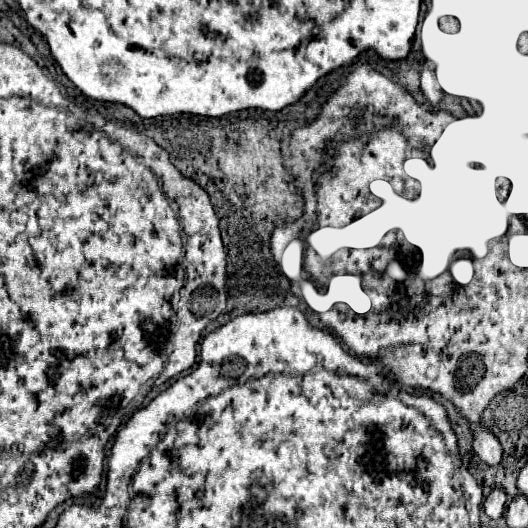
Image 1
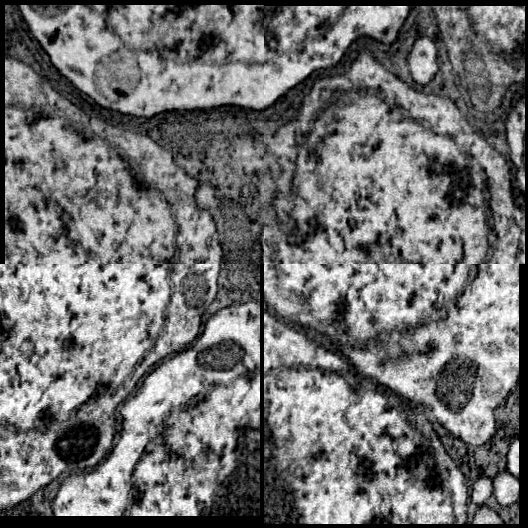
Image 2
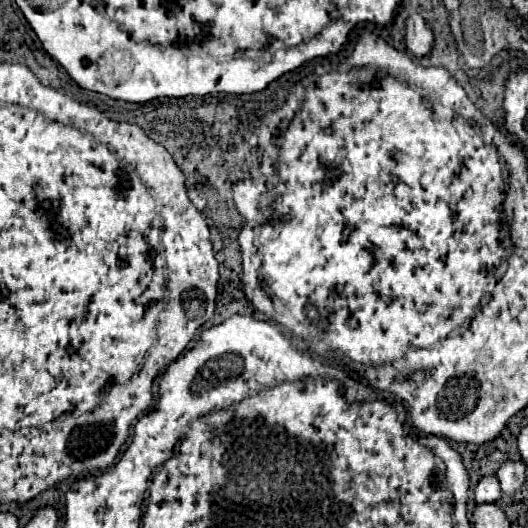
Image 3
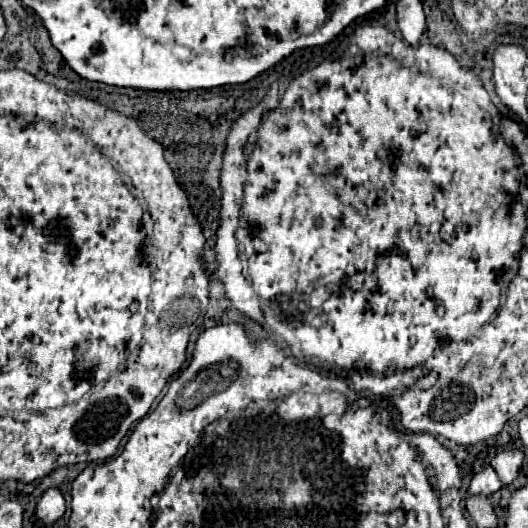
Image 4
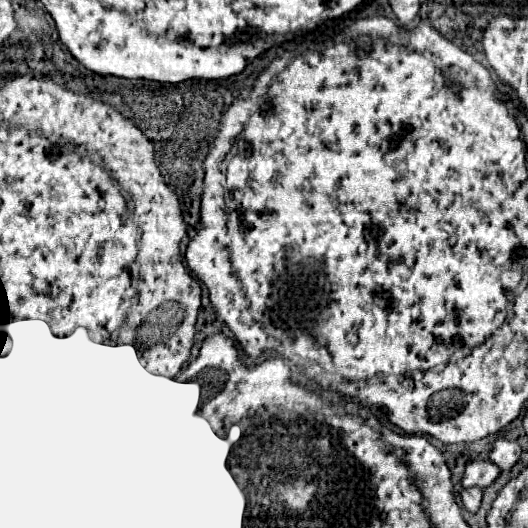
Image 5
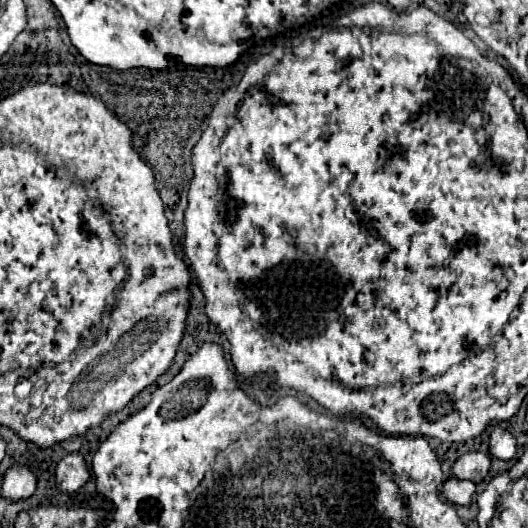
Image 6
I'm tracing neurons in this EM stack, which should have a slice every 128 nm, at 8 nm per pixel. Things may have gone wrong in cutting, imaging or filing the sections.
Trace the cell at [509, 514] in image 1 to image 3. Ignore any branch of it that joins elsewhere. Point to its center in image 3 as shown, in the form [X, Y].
[512, 475]

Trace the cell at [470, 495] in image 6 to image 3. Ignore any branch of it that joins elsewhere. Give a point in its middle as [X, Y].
[492, 527]

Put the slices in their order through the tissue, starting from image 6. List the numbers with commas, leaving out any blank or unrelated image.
6, 5, 4, 3, 2, 1

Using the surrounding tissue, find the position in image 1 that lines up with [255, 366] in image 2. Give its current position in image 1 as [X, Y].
[259, 378]

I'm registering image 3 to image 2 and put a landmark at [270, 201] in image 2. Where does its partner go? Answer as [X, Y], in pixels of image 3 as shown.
[274, 195]

